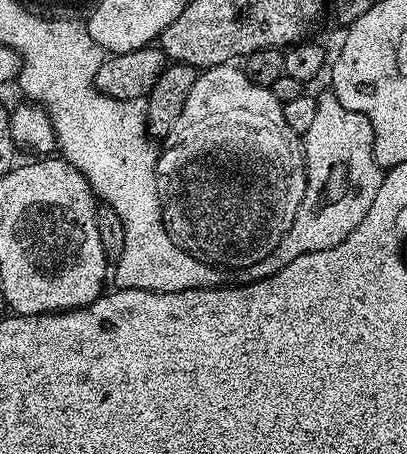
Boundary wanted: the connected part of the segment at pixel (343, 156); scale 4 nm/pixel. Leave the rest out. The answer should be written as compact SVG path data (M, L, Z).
M331 91L316 98L315 119L311 119L311 127L303 134L303 152L305 155L305 194L303 203L295 215L295 223L291 223L291 231L283 235L276 251L259 264L252 266L254 278L268 277L282 269L291 259L311 251L327 251L327 247L335 247L363 223L363 215L367 215L375 194L379 191L379 183L383 176L380 163L373 154L373 128L369 120L361 113L351 111L339 103L339 99Z

